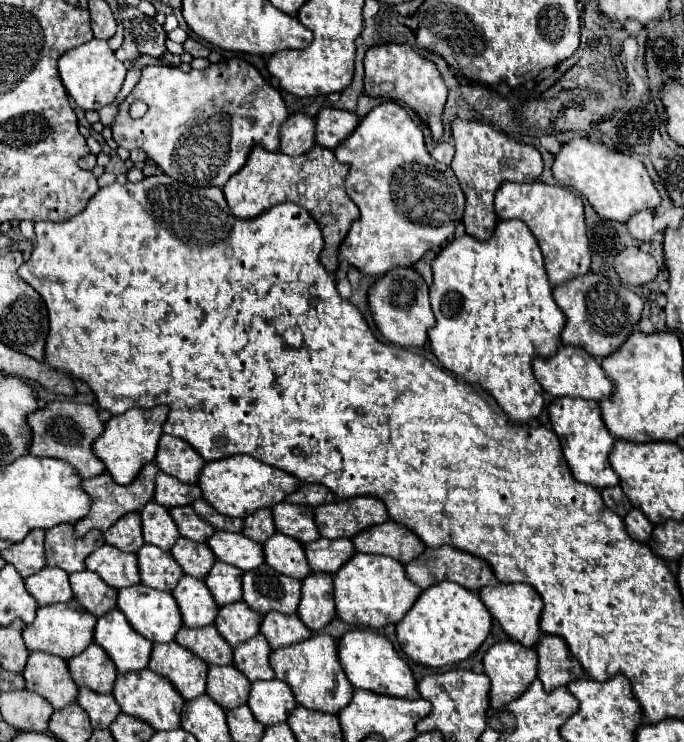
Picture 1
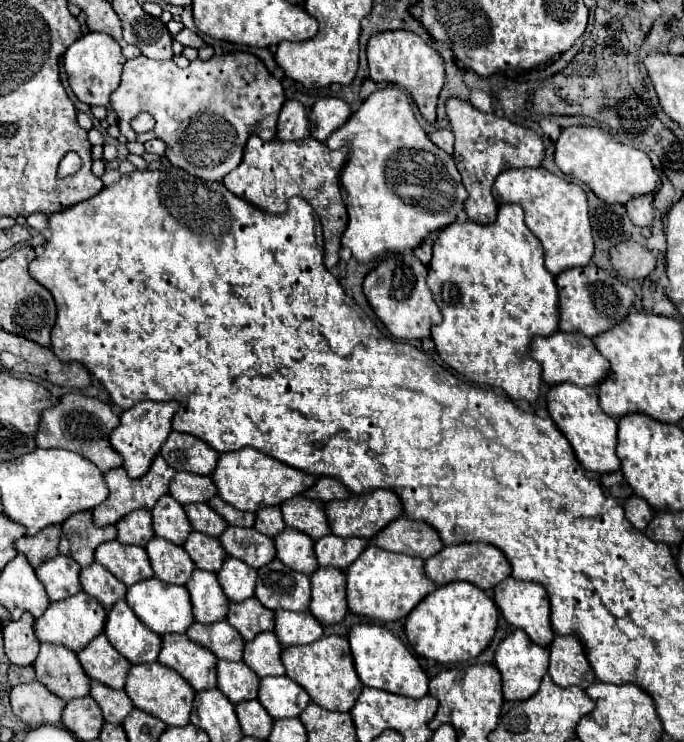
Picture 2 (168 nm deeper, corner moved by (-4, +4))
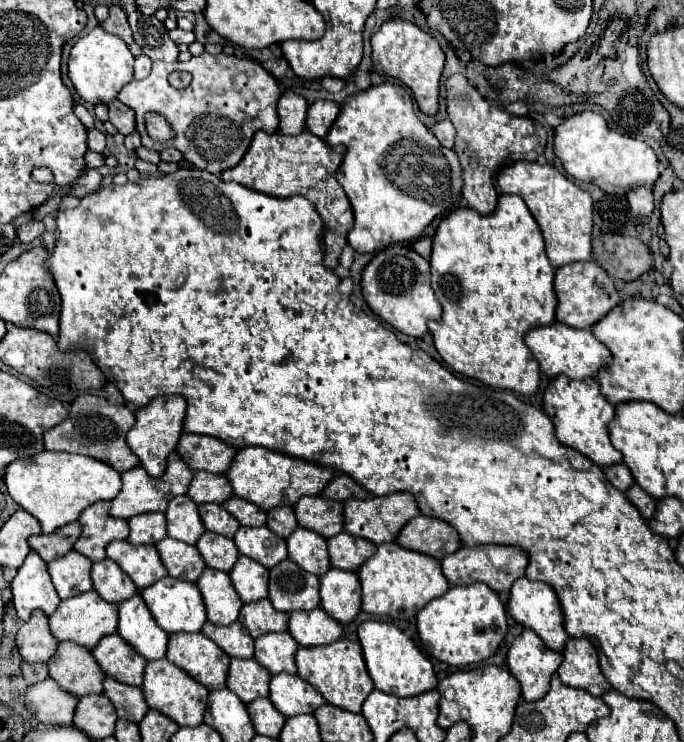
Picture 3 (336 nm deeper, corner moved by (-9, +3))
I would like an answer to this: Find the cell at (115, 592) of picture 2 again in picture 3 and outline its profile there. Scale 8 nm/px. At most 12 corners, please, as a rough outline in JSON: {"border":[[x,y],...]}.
{"border":[[111,559],[91,569],[93,589],[107,603],[137,593],[133,581]]}

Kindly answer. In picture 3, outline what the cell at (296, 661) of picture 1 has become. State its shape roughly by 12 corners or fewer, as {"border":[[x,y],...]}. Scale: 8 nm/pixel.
{"border":[[357,641],[295,653],[327,703],[361,713],[373,681]]}

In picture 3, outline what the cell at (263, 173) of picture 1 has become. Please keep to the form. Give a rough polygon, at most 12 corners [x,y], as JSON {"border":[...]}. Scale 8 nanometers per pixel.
{"border":[[257,131],[221,173],[253,191],[309,199],[335,269],[353,209],[335,173],[345,149],[309,131]]}

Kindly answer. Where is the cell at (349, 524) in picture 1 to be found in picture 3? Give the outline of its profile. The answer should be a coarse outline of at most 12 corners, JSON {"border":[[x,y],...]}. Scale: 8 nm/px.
{"border":[[411,493],[347,499],[343,531],[395,541],[419,509]]}

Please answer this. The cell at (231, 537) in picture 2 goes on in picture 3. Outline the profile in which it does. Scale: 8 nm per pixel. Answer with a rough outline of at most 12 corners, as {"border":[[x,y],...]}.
{"border":[[239,527],[241,555],[267,569],[287,559],[285,539],[267,527]]}

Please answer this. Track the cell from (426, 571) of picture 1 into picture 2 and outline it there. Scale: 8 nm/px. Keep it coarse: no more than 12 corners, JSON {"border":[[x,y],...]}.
{"border":[[482,542],[446,546],[428,558],[438,586],[466,580],[482,590],[512,574]]}

